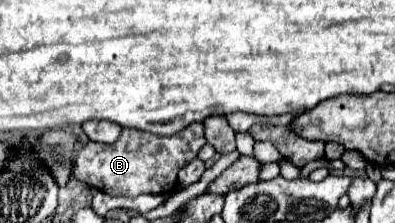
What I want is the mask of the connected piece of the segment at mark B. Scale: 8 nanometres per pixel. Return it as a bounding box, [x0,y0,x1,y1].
[73,122,205,196]

